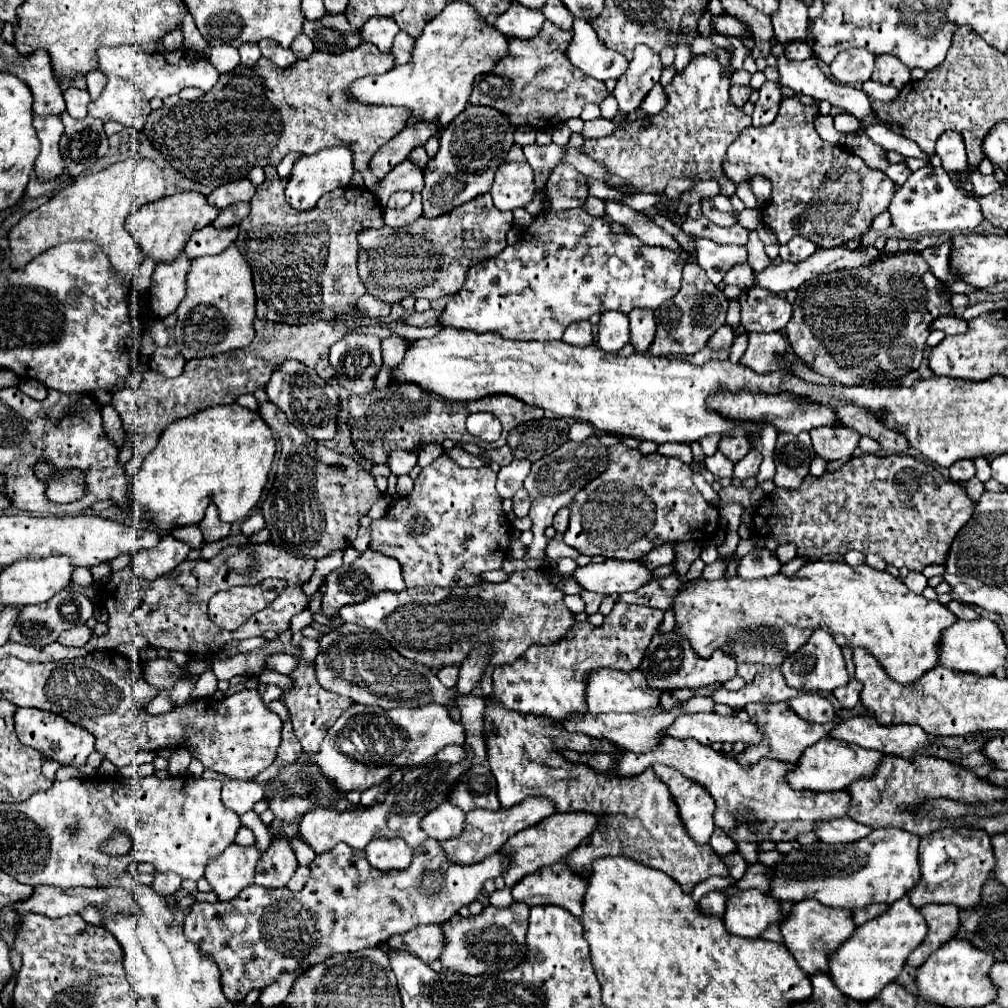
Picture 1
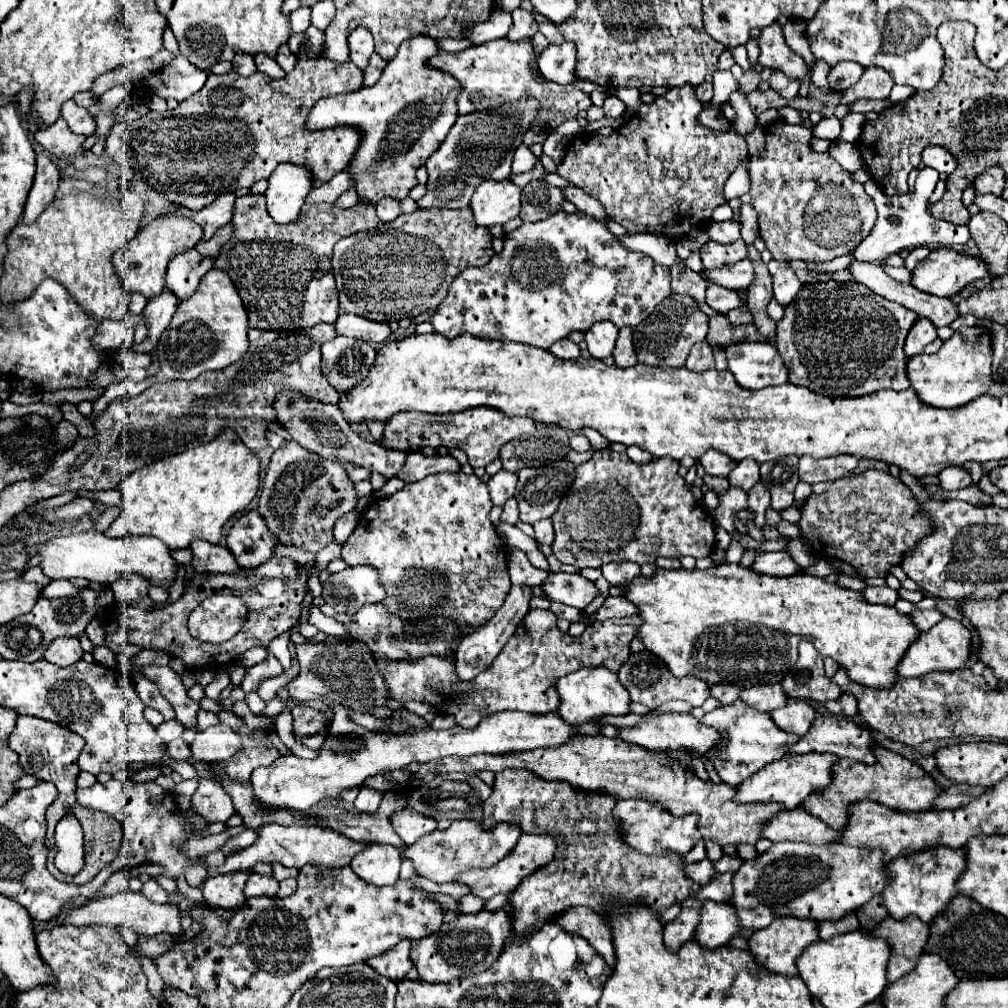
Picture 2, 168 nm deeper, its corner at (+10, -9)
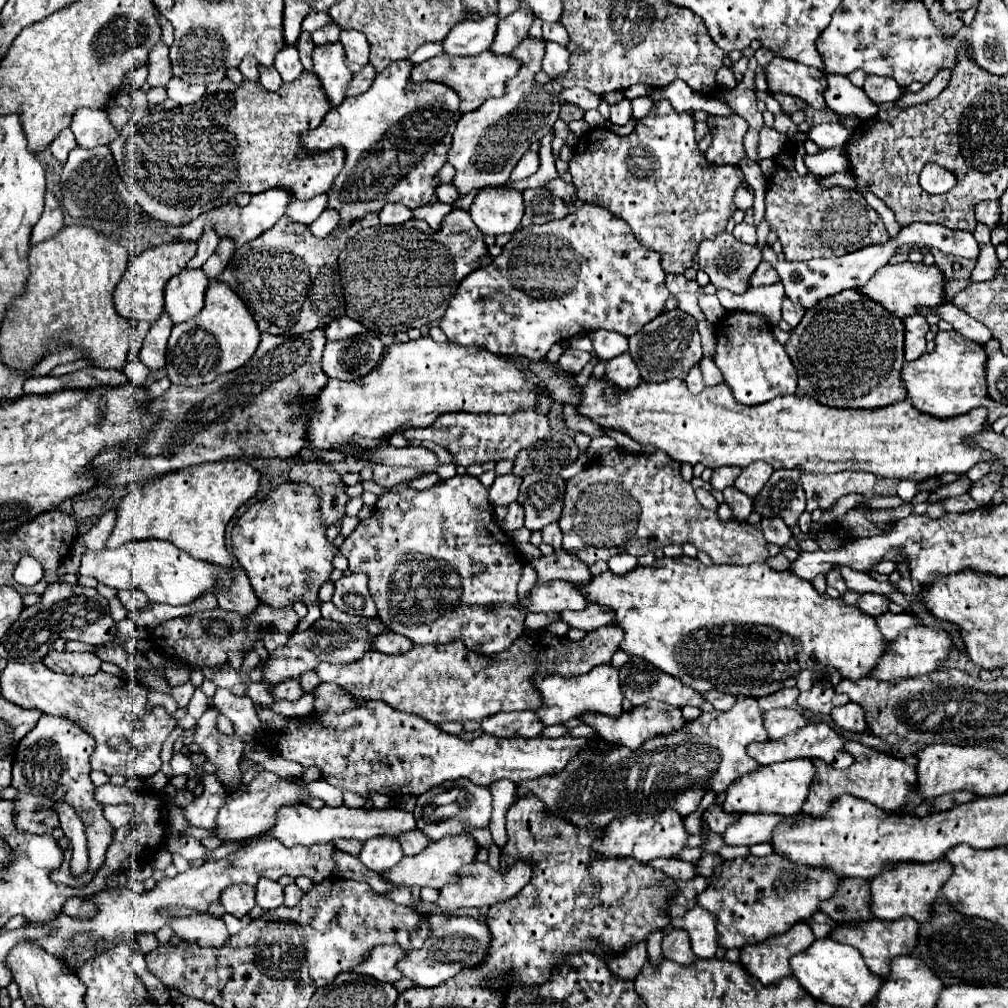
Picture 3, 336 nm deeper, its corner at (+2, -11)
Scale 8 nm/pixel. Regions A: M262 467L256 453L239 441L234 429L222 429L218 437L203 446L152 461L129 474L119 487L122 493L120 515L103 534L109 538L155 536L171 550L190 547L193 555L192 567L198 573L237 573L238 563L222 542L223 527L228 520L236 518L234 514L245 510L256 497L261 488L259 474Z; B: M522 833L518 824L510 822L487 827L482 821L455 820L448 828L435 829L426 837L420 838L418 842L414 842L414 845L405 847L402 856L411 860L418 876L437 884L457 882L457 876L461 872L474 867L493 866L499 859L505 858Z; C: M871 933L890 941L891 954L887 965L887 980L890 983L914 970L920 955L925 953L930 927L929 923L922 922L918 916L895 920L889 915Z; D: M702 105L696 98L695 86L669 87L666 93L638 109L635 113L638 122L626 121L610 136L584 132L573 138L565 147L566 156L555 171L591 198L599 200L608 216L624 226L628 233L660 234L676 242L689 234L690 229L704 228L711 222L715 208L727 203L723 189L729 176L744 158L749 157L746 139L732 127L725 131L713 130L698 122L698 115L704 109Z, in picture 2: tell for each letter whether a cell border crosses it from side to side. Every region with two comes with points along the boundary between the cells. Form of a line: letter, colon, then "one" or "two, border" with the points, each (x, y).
A: two, border (221, 542), (213, 543), (197, 537), (189, 546)
B: one
C: one
D: one

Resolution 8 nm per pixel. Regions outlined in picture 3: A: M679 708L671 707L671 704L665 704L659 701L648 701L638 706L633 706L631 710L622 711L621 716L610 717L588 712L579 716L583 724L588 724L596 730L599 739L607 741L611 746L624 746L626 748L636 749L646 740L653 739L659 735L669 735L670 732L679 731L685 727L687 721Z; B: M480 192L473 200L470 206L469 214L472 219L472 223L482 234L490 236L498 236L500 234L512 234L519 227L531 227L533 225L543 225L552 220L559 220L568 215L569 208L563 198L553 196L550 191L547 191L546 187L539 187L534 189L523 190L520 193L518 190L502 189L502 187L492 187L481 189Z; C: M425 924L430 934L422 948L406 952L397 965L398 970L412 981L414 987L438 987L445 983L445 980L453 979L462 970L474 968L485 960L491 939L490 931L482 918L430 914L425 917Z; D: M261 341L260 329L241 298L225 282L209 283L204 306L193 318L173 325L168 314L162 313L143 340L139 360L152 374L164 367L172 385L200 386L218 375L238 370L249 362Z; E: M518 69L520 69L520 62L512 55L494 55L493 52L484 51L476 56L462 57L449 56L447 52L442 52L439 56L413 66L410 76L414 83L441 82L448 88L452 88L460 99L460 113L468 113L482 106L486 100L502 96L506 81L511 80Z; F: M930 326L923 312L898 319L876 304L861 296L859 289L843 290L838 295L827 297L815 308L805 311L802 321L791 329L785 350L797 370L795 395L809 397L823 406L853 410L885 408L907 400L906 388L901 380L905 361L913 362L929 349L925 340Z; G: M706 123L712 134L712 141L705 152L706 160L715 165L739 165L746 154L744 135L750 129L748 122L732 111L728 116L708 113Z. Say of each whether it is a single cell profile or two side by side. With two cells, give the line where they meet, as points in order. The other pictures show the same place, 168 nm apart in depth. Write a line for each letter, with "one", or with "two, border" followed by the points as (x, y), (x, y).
A: one
B: two, border (522, 193), (523, 213), (520, 220), (521, 226)
C: one
D: two, border (173, 325), (166, 342), (165, 366)
E: one
F: two, border (903, 319), (903, 355), (905, 360)
G: one

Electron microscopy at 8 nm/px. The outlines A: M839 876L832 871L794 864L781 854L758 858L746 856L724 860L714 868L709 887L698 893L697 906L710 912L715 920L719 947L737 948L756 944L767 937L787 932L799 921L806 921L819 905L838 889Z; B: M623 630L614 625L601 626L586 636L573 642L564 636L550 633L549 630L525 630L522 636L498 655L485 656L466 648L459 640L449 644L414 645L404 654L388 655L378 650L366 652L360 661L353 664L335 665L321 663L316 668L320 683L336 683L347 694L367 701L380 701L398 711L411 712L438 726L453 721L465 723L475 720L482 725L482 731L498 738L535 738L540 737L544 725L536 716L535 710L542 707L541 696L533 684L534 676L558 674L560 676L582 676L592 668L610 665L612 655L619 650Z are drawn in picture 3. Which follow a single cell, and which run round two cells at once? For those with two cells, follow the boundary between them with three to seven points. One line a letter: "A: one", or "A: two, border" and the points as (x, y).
A: one
B: two, border (534, 711), (497, 711), (488, 715), (480, 722)

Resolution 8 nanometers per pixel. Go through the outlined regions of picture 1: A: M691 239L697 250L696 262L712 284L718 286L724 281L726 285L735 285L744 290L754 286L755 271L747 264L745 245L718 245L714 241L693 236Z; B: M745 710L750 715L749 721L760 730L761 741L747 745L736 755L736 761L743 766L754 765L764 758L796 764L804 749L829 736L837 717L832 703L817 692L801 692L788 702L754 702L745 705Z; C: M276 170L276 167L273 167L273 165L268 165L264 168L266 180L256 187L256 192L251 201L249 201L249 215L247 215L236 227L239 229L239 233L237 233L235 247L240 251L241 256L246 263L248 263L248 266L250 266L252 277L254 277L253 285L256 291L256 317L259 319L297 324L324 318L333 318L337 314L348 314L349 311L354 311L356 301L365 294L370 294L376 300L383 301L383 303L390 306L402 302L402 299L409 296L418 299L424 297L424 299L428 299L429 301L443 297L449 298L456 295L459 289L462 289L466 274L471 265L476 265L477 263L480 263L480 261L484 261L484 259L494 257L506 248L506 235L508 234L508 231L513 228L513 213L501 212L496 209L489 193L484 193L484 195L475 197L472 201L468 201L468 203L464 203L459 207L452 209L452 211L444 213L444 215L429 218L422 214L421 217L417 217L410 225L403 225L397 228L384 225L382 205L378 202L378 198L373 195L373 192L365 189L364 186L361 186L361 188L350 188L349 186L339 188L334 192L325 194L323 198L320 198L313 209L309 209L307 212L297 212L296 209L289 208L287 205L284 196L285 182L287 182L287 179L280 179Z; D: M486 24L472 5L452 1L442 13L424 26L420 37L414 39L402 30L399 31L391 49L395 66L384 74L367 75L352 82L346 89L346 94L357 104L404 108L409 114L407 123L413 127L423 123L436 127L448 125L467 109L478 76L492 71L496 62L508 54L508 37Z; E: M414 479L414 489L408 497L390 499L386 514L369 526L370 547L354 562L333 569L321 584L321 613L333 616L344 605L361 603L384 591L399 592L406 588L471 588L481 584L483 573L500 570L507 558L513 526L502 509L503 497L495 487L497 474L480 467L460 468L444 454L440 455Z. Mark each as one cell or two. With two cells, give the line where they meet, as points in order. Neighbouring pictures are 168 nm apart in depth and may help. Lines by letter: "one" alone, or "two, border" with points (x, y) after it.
A: two, border (746, 264), (736, 264), (723, 277), (723, 280)
B: two, border (788, 702), (787, 704), (805, 720), (818, 723), (827, 723), (830, 720), (835, 721)
C: two, border (383, 226), (379, 228), (364, 228), (356, 234), (358, 246), (356, 272), (365, 293)
D: two, border (416, 39), (407, 61), (404, 64), (395, 66)
E: two, border (369, 549), (393, 556), (398, 561), (406, 587)

